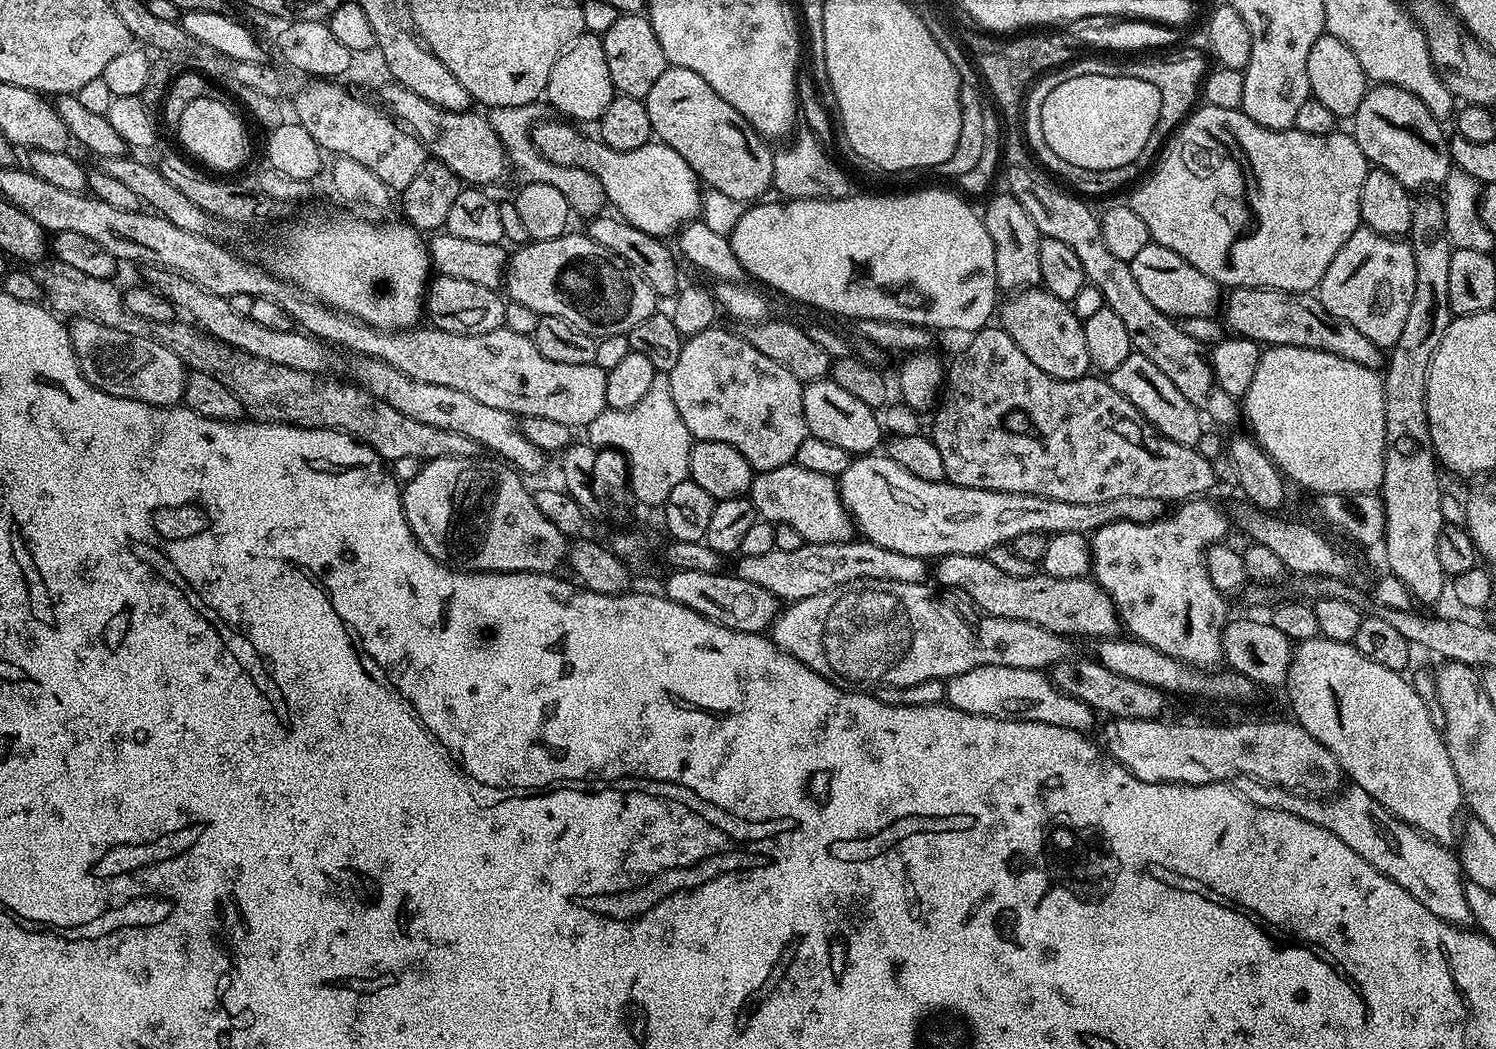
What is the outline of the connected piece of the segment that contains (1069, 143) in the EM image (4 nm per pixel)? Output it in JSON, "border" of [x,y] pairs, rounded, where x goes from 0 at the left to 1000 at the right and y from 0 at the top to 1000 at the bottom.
{"border":[[[725,67],[723,72],[716,72],[711,76],[697,97],[695,106],[695,123],[699,132],[699,139],[707,147],[715,158],[723,158],[726,162],[745,162],[747,158],[759,156],[762,152],[766,135],[773,126],[773,117],[775,114],[777,93],[774,82],[763,78],[763,74],[755,72],[740,72]]]}

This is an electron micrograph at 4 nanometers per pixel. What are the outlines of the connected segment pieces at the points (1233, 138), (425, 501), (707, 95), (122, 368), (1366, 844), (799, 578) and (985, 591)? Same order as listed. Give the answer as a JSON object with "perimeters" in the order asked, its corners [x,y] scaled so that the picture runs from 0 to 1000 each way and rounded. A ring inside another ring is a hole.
{"perimeters":[[[[805,99],[800,102],[779,136],[771,159],[761,173],[762,179],[756,180],[757,183],[755,194],[758,204],[761,204],[763,212],[766,212],[769,232],[779,235],[779,238],[785,238],[785,242],[793,246],[793,250],[795,250],[798,257],[803,257],[806,265],[809,265],[819,276],[856,275],[863,278],[877,278],[882,276],[883,265],[886,261],[889,250],[892,250],[892,242],[897,238],[900,227],[902,227],[902,223],[905,223],[905,219],[910,216],[909,186],[910,173],[913,173],[915,159],[914,152],[910,147],[906,129],[901,127],[900,130],[898,124],[889,128],[870,128],[865,121],[845,122],[829,103],[817,105],[814,101]]],[[[318,435],[314,437],[293,437],[292,439],[285,439],[279,450],[277,453],[275,459],[271,460],[269,465],[269,476],[270,479],[270,489],[271,490],[271,498],[275,506],[281,522],[285,524],[285,528],[287,528],[287,532],[290,532],[293,537],[297,538],[299,541],[303,541],[305,545],[366,545],[367,547],[372,544],[374,538],[378,537],[381,521],[380,512],[377,511],[373,505],[373,501],[370,501],[370,498],[368,498],[368,494],[365,494],[356,475],[354,465],[350,462],[351,455],[346,450],[344,446],[335,440],[332,437],[326,437],[326,439],[321,439]]],[[[447,63],[430,96],[438,133],[453,143],[469,176],[498,193],[507,192],[508,186],[516,179],[517,145],[513,142],[514,134],[507,130],[488,97],[480,93],[469,71]]],[[[57,301],[49,304],[45,310],[45,315],[53,356],[61,365],[62,370],[69,370],[70,374],[74,374],[79,379],[87,379],[92,383],[105,385],[107,389],[118,387],[122,382],[124,348],[121,347],[120,342],[114,337],[114,334],[111,334],[111,330],[106,328],[104,323],[96,318],[90,320],[90,316],[82,316]]],[[[838,740],[826,741],[825,753],[830,761],[833,761],[833,765],[838,765],[838,768],[862,774],[873,784],[878,784],[878,787],[884,787],[884,791],[900,803],[900,806],[902,806],[902,810],[905,810],[908,818],[918,826],[918,829],[934,841],[934,845],[937,845],[940,852],[943,852],[953,867],[956,867],[956,871],[971,883],[984,881],[983,864],[980,864],[975,819],[971,813],[970,816],[967,807],[955,800],[934,778],[930,778],[921,764],[913,757],[913,753],[901,749],[890,761],[880,761],[862,755],[860,751],[855,751],[854,747],[845,747]]],[[[570,513],[559,519],[538,517],[533,520],[533,524],[518,522],[515,528],[506,528],[504,532],[495,530],[493,535],[491,548],[495,549],[499,555],[504,555],[504,559],[509,559],[509,562],[515,562],[515,566],[517,566],[522,574],[544,570],[544,566],[553,564],[556,561],[572,553],[594,553],[616,557],[622,549],[622,538],[620,533],[594,524],[578,513]]],[[[660,529],[630,530],[625,535],[624,553],[625,549],[630,560],[640,561],[640,563],[645,564],[655,579],[656,584],[662,587],[689,593],[712,608],[717,607],[717,604],[730,606],[729,608],[746,608],[750,602],[749,589],[746,586],[746,579],[742,566],[739,566],[739,562],[737,562],[730,551],[702,551],[697,547],[678,551],[678,547],[667,543],[667,540],[664,540],[664,536],[662,536]]]]}

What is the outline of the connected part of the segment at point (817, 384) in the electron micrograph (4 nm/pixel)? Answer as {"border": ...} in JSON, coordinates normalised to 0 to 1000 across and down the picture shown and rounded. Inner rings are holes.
{"border":[[[555,360],[545,362],[537,367],[536,376],[536,391],[539,395],[540,415],[549,418],[549,421],[555,421],[557,425],[563,425],[568,433],[583,433],[586,430],[590,417],[588,398],[576,382],[567,376],[559,367]]]}

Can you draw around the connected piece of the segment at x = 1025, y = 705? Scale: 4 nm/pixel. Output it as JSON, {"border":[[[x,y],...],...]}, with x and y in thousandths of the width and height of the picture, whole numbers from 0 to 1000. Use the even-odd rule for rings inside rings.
{"border":[[[656,635],[636,645],[632,652],[632,667],[637,675],[650,683],[664,683],[668,686],[691,686],[727,699],[731,680],[723,669],[707,659],[697,640],[678,635]]]}

